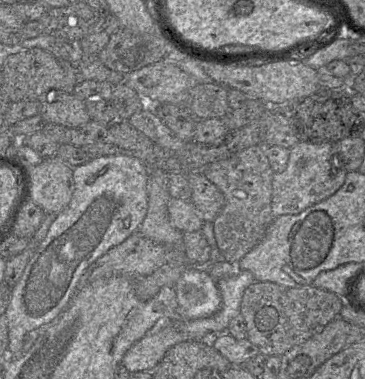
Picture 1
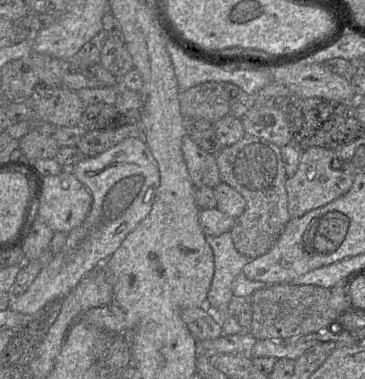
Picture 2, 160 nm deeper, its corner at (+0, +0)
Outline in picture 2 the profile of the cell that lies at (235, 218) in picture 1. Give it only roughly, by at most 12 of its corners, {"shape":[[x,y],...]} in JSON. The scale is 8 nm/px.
{"shape":[[245,134],[215,158],[246,202],[229,231],[249,259],[291,219],[281,148]]}

